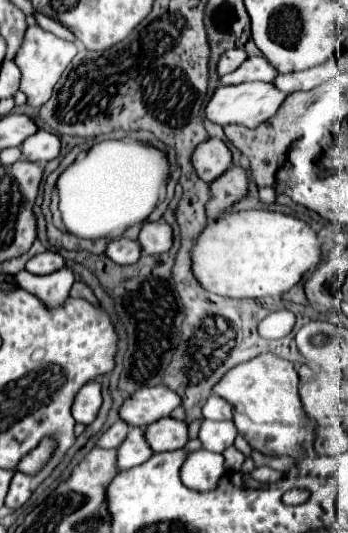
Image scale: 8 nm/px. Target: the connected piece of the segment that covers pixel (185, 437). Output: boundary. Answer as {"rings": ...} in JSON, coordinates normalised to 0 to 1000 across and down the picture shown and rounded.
{"rings":[[[474,782],[417,805],[417,824],[445,850],[526,842],[543,827],[543,801],[532,790]]]}

